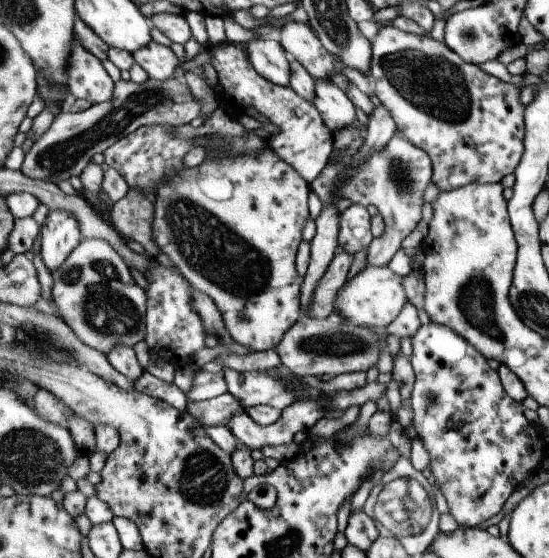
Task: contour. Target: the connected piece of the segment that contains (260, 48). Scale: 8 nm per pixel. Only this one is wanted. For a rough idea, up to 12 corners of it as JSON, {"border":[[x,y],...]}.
{"border":[[256,36],[246,45],[258,75],[290,86],[287,51],[279,41]]}

